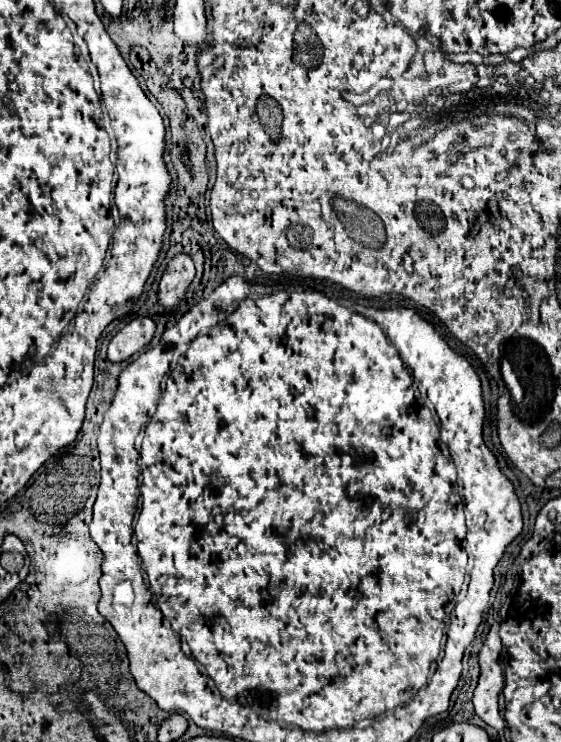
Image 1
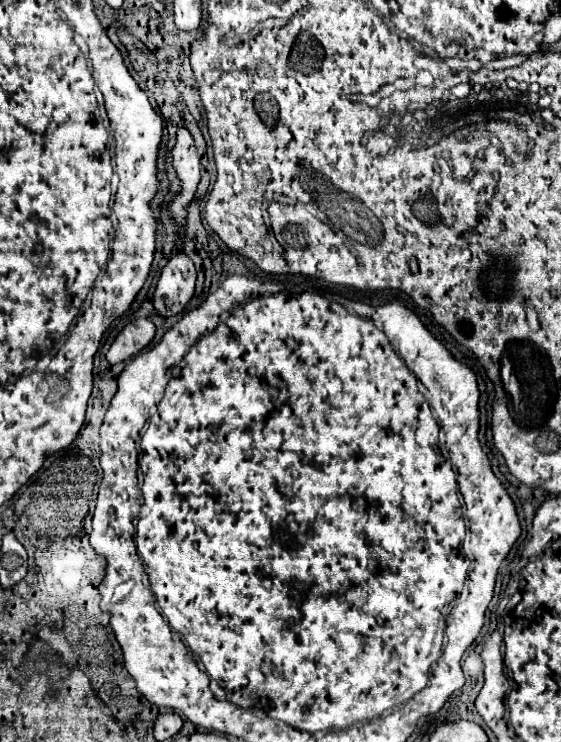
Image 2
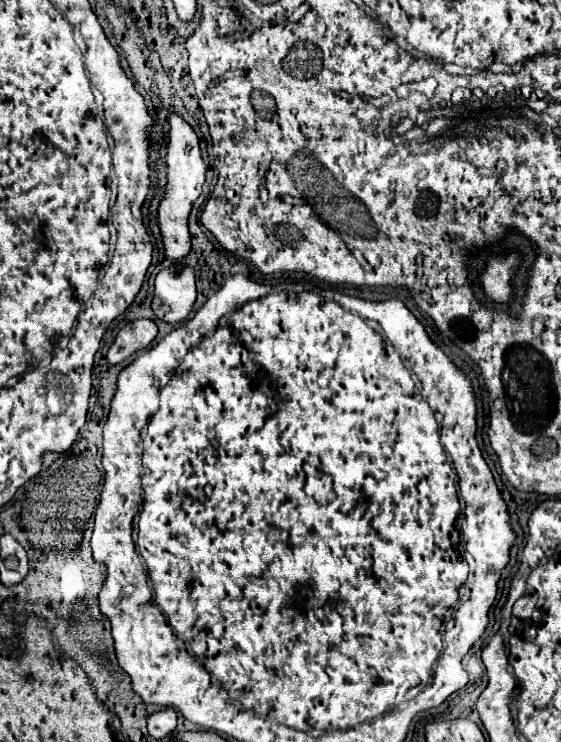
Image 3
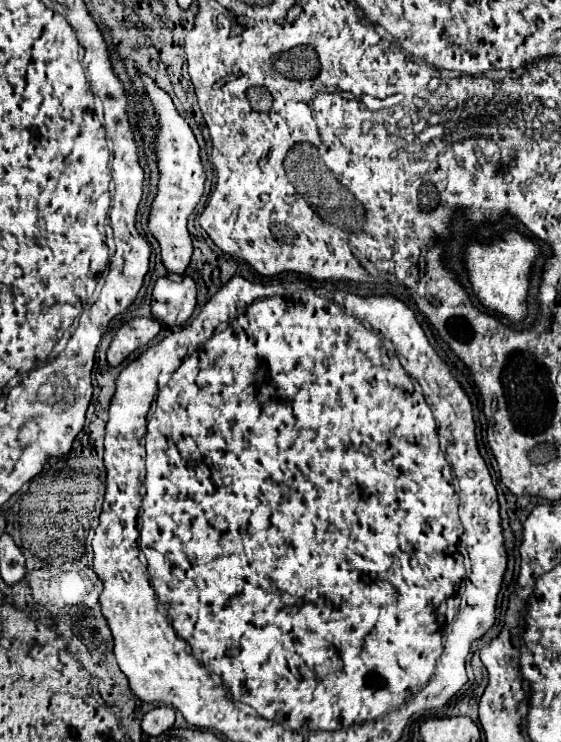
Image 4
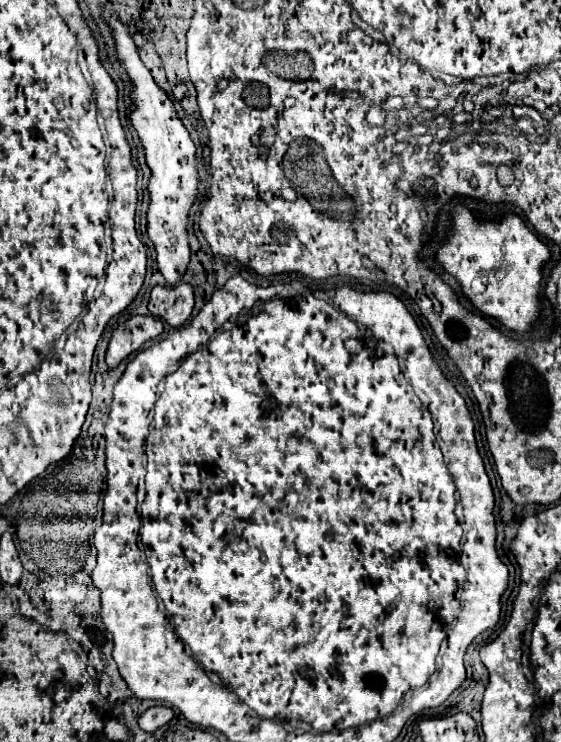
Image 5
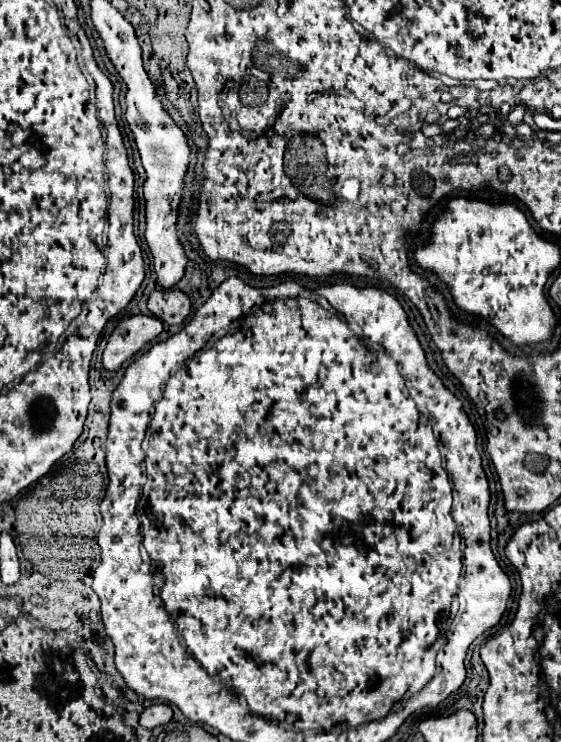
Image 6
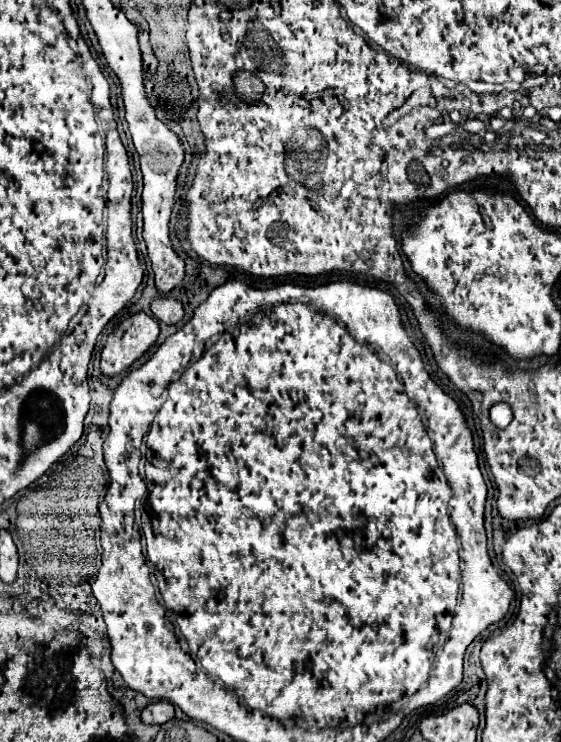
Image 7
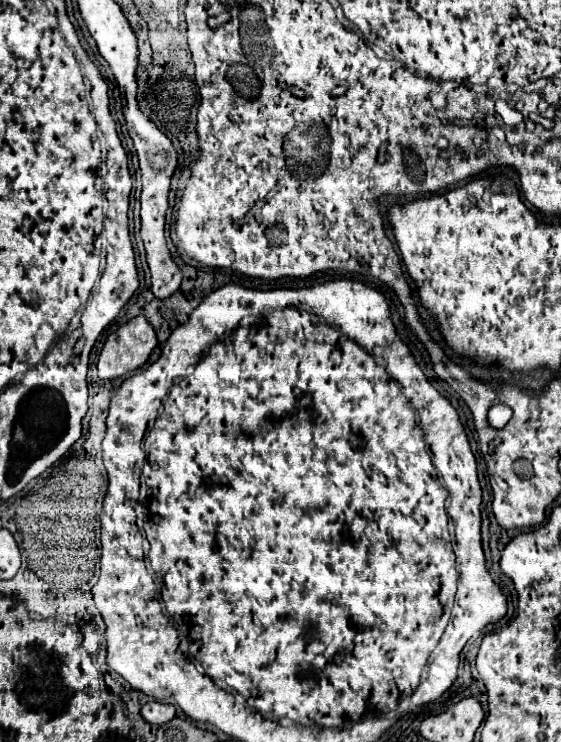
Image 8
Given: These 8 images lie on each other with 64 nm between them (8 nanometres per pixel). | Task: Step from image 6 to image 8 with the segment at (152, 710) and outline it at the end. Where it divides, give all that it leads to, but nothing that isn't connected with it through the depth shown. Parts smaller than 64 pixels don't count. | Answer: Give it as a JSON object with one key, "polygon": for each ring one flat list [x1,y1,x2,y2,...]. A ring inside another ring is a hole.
{"polygon":[[148,702,142,706,142,718,150,724,166,724,176,716,176,708,172,704,162,702]]}

